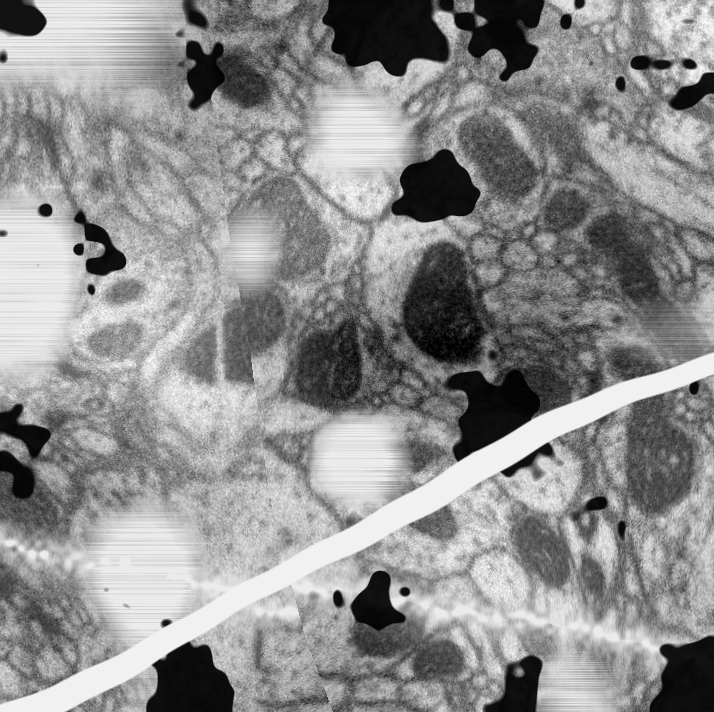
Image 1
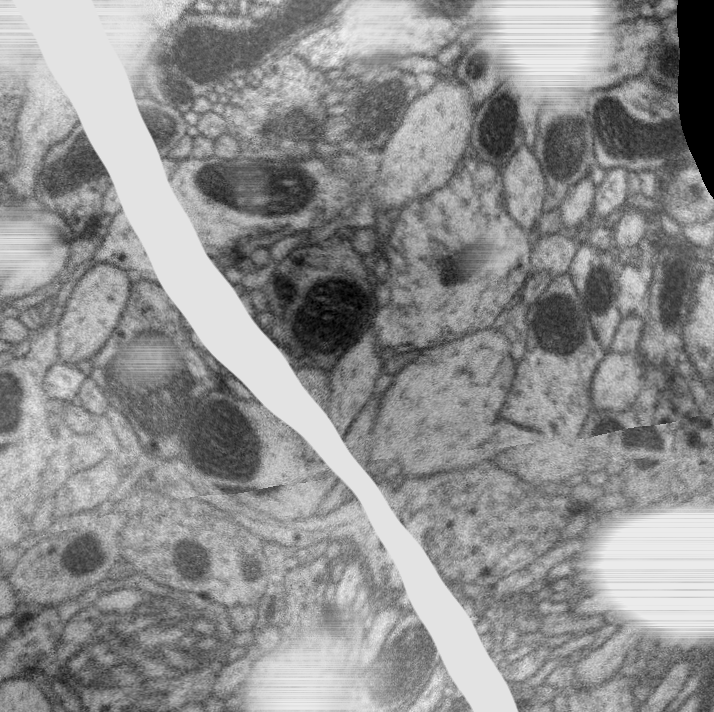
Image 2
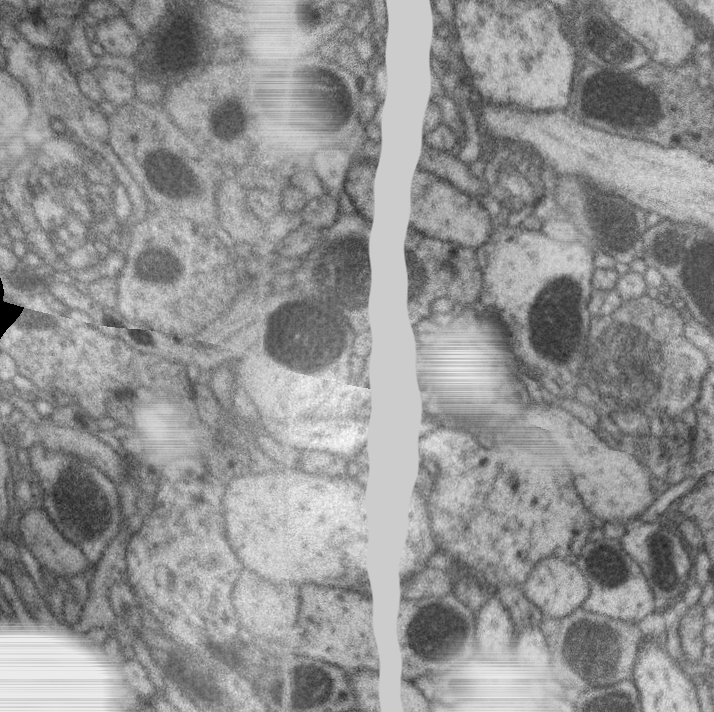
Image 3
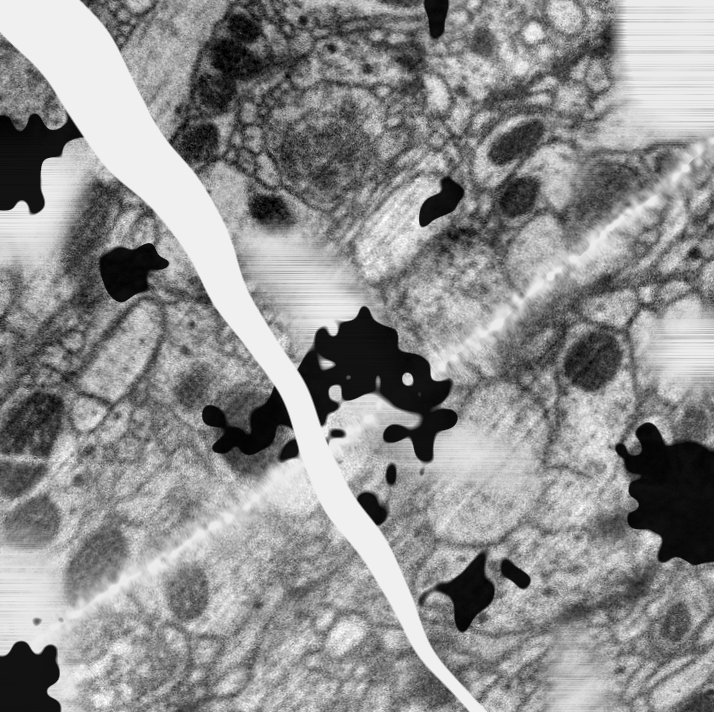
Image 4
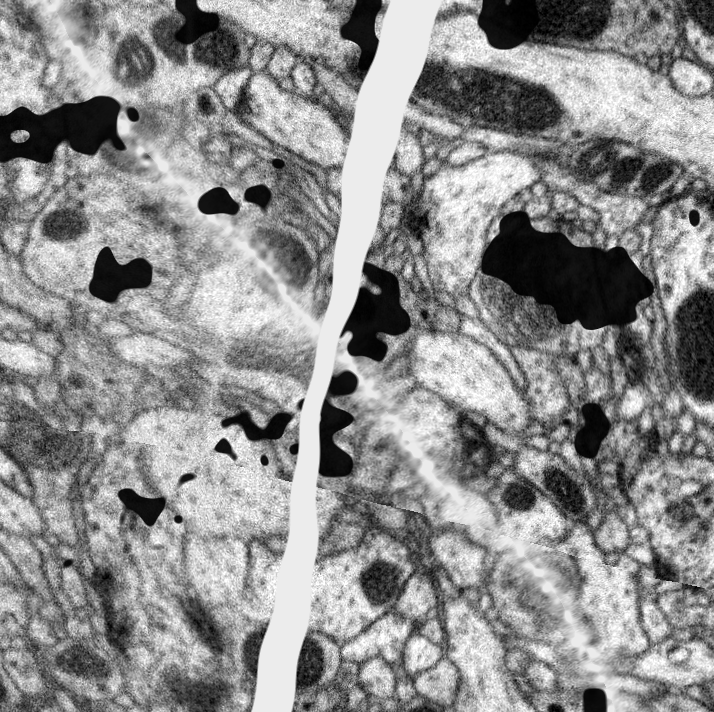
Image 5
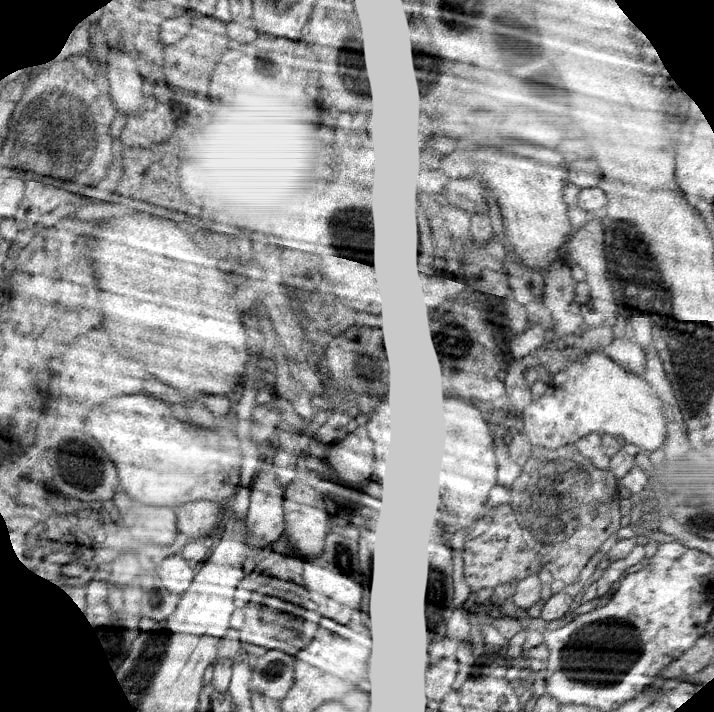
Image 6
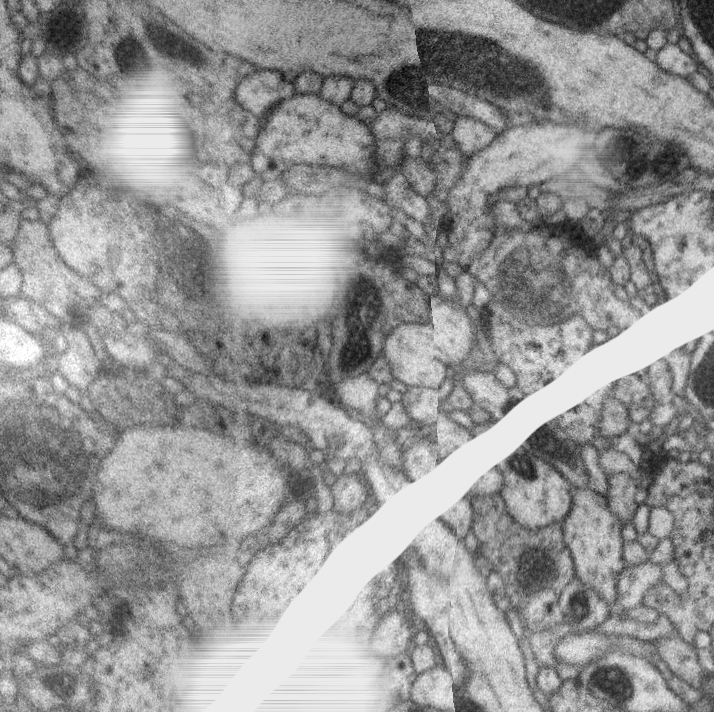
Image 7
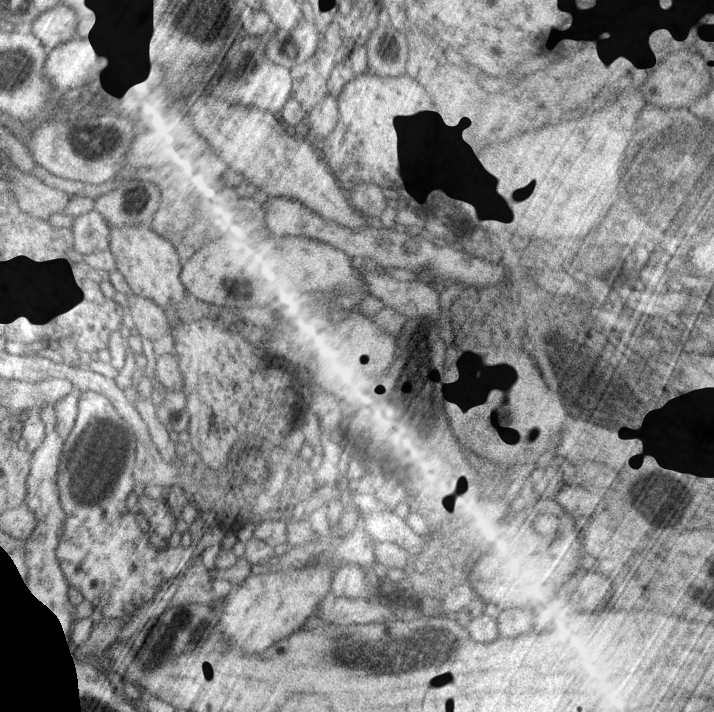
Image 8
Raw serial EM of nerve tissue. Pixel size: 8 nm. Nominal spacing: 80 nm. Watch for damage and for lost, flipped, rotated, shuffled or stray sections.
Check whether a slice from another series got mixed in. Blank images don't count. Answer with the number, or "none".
none

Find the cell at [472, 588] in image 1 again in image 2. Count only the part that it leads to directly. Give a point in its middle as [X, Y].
[555, 253]

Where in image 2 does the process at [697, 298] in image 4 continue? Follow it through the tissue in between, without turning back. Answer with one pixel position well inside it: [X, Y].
[631, 290]

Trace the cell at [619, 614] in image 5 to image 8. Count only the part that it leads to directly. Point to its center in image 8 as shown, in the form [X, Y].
[149, 267]

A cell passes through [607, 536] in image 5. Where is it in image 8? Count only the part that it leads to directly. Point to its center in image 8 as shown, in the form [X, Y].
[149, 320]

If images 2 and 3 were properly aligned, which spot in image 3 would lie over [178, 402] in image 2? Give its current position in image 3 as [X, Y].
[329, 300]

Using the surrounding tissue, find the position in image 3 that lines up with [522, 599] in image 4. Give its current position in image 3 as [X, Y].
[163, 576]

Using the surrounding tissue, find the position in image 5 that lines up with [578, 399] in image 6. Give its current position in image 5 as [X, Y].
[459, 220]

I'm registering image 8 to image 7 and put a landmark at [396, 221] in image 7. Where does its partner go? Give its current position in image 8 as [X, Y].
[410, 507]

